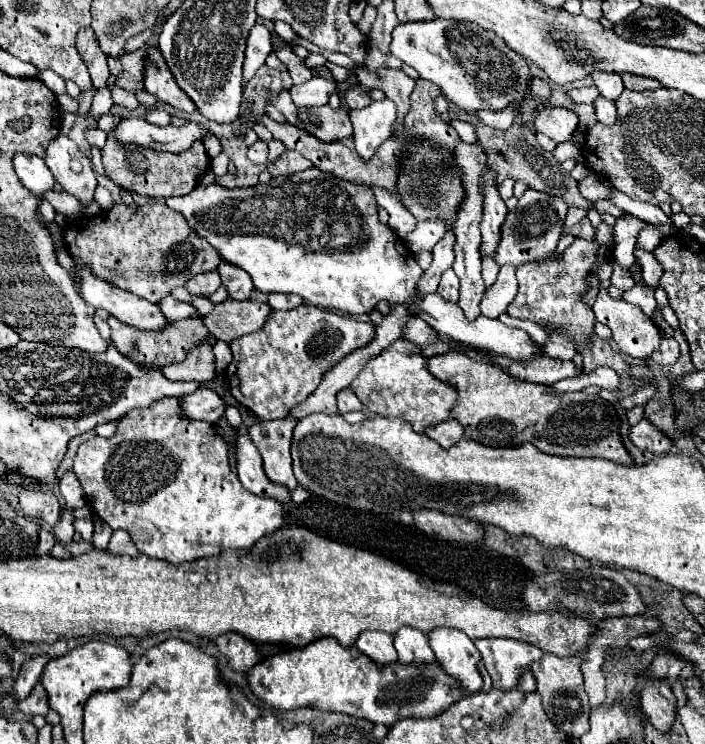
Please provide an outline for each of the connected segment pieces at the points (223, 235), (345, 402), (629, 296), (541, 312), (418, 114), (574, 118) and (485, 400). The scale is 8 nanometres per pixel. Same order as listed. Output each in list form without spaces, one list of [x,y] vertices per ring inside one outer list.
[[[314,167],[296,175],[272,177],[272,181],[266,185],[258,183],[244,189],[226,189],[214,183],[196,187],[196,191],[188,195],[168,197],[166,205],[182,213],[198,237],[206,239],[224,261],[248,271],[254,287],[262,293],[292,293],[310,305],[344,311],[348,315],[370,313],[380,301],[388,301],[390,309],[396,305],[408,305],[410,315],[424,319],[438,331],[438,335],[448,335],[460,343],[472,343],[518,361],[540,355],[536,343],[522,329],[510,329],[498,319],[488,319],[484,315],[480,315],[476,321],[468,321],[458,305],[448,303],[438,293],[420,293],[416,285],[424,271],[416,263],[414,253],[406,247],[406,243],[388,225],[380,223],[378,205],[370,187],[348,183]]]
[[[346,387],[344,391],[338,393],[338,413],[344,415],[344,413],[350,413],[350,411],[358,411],[362,409],[362,403],[360,399],[354,395],[354,391],[350,387]]]
[[[636,283],[632,289],[628,289],[624,293],[624,299],[632,305],[638,305],[648,317],[654,317],[654,309],[656,309],[656,299],[654,299],[654,287],[650,285],[642,285],[642,283]]]
[[[602,222],[598,228],[593,241],[576,239],[566,249],[566,253],[560,255],[560,259],[546,263],[524,263],[520,269],[516,269],[520,289],[516,299],[508,305],[506,313],[516,319],[534,321],[538,325],[554,325],[554,329],[548,329],[548,341],[544,343],[544,353],[548,357],[562,361],[572,359],[576,353],[584,351],[592,341],[596,317],[592,313],[592,307],[584,301],[584,293],[590,289],[586,277],[590,275],[600,243],[613,240],[613,229],[609,225]]]
[[[418,79],[416,89],[410,95],[412,107],[406,115],[406,135],[414,135],[418,139],[432,139],[432,143],[440,147],[454,149],[458,145],[458,135],[448,123],[438,117],[434,109],[434,99],[438,95],[440,89],[434,83]]]
[[[546,107],[536,115],[534,127],[538,133],[548,135],[554,143],[564,143],[578,127],[578,115],[564,107]]]
[[[454,351],[442,357],[432,357],[428,361],[428,369],[436,379],[450,383],[458,389],[458,405],[452,409],[452,417],[464,427],[464,435],[468,439],[474,439],[488,447],[512,447],[512,445],[530,441],[542,453],[552,453],[560,457],[598,457],[598,459],[608,459],[622,465],[634,465],[632,455],[622,443],[622,435],[620,435],[622,423],[616,415],[616,409],[608,401],[604,401],[600,395],[588,395],[582,391],[558,393],[550,385],[536,385],[536,383],[514,379],[492,363],[476,361],[464,353],[454,353]]]

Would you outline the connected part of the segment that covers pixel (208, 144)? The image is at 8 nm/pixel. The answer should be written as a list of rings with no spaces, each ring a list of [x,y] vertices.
[[[208,135],[203,140],[203,145],[211,158],[218,156],[222,152],[222,146],[218,138],[214,135]]]

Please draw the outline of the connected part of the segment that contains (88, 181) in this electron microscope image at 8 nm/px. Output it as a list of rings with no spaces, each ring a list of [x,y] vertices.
[[[58,135],[46,149],[46,167],[64,191],[74,195],[84,207],[92,203],[96,189],[96,175],[90,159],[66,135]]]

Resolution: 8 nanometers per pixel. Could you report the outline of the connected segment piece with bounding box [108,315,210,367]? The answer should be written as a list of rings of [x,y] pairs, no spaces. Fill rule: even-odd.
[[[200,315],[192,317],[192,319],[182,319],[176,323],[168,323],[168,327],[164,327],[164,331],[136,331],[132,327],[128,327],[126,323],[120,323],[118,319],[108,319],[108,325],[112,329],[112,345],[124,353],[128,359],[132,359],[134,363],[150,363],[150,365],[170,365],[170,363],[180,363],[190,351],[192,347],[196,347],[196,343],[200,343],[200,339],[208,339],[210,331],[204,327],[204,321]]]

